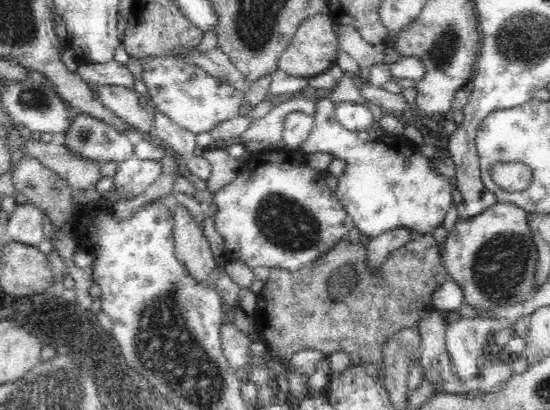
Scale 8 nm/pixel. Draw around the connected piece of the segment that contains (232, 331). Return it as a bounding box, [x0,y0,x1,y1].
[222,323,251,369]

